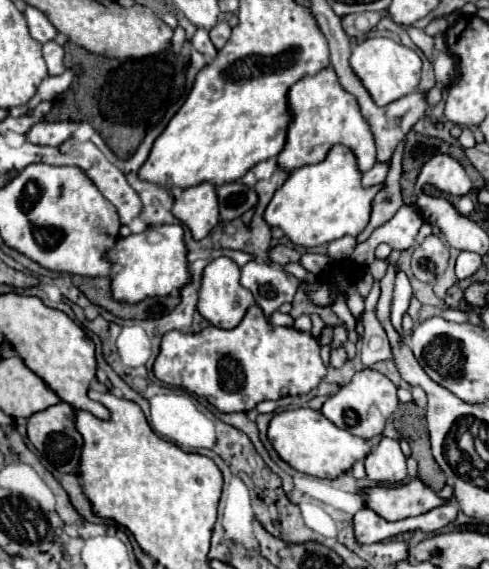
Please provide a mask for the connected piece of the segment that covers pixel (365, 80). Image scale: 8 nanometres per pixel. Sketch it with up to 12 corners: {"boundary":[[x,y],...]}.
{"boundary":[[389,37],[353,47],[351,69],[377,105],[417,89],[421,59]]}

